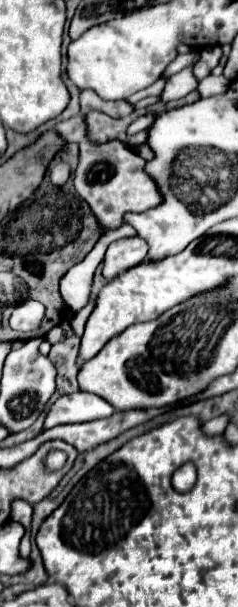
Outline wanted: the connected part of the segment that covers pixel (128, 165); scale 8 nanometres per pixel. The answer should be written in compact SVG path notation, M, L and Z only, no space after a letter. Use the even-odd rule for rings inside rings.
M82 90L80 94L80 114L58 122L56 130L64 136L66 142L76 142L80 146L80 164L74 174L74 188L76 192L90 204L92 212L100 220L104 230L116 228L116 222L122 220L124 212L144 212L150 208L156 208L162 204L162 192L158 190L156 180L144 170L146 160L142 160L134 150L124 146L118 140L106 142L106 144L92 144L88 138L88 124L86 124L86 114L92 110L104 112L112 118L118 116L128 116L134 112L134 104L128 104L126 100L102 100L94 90Z

